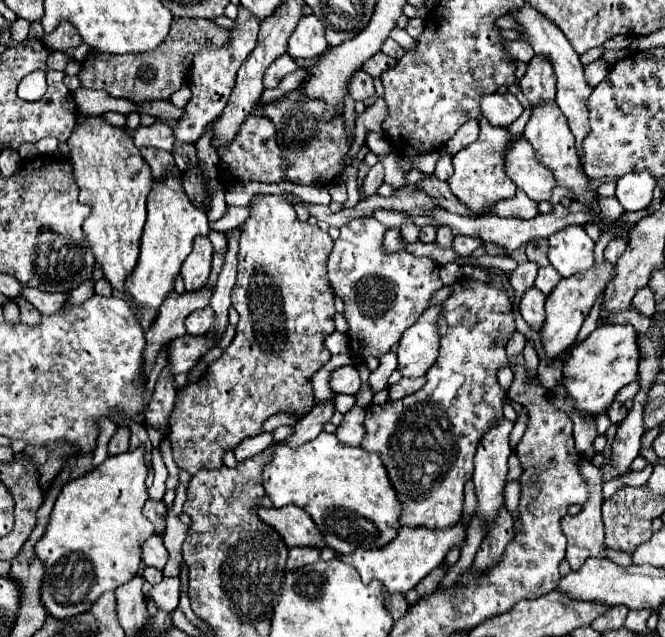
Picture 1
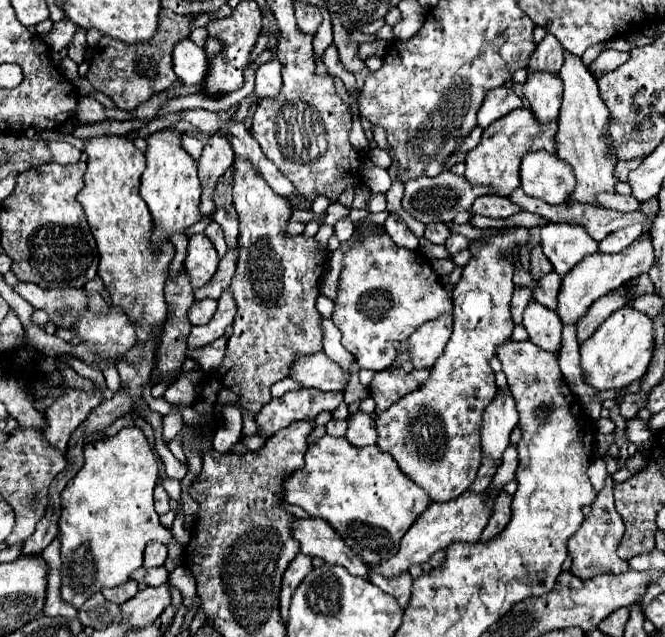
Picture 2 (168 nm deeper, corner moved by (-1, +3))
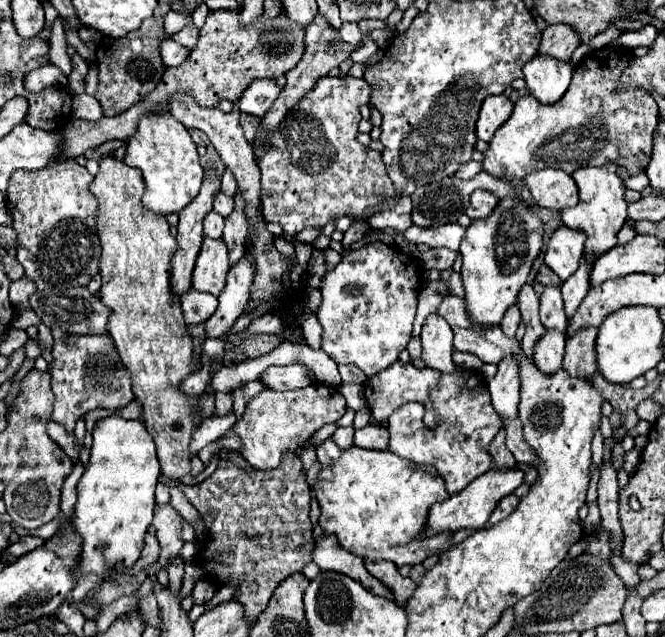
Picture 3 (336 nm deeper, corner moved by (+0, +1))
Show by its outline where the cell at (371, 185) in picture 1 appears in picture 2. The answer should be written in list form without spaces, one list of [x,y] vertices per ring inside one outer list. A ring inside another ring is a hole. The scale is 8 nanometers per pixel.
[[[378,147],[370,151],[370,159],[372,159],[372,163],[374,163],[374,165],[378,165],[378,167],[384,167],[384,169],[388,169],[388,167],[390,167],[390,163],[392,163],[390,155],[388,155],[386,151],[378,149]]]

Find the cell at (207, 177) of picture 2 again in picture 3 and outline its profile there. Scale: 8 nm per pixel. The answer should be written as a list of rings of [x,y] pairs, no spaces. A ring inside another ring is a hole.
[[[207,169],[203,187],[199,195],[179,213],[179,233],[177,243],[179,249],[171,261],[173,265],[173,293],[175,297],[181,297],[185,291],[191,289],[191,273],[195,259],[199,255],[201,243],[203,243],[203,217],[213,209],[213,197],[219,191],[219,179],[215,169]]]

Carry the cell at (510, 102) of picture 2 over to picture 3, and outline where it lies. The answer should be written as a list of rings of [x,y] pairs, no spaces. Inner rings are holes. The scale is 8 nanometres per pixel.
[[[491,95],[483,101],[477,119],[477,137],[491,141],[495,131],[511,117],[513,103],[505,95]]]

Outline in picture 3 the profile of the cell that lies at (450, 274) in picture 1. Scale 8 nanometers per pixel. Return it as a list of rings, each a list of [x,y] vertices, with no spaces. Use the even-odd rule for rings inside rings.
[[[431,313],[421,331],[421,341],[423,341],[423,359],[427,367],[437,369],[441,373],[453,373],[455,363],[451,361],[453,355],[453,331],[449,329],[449,323],[437,315]]]

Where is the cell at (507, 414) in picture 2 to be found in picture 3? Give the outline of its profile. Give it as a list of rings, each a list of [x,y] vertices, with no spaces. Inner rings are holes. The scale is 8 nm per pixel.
[[[505,357],[499,365],[497,375],[487,383],[487,389],[491,393],[493,407],[501,419],[513,419],[517,417],[517,405],[519,405],[519,357]]]

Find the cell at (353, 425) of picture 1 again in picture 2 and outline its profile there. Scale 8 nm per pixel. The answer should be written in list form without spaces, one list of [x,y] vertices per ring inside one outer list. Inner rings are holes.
[[[358,411],[354,415],[348,417],[348,431],[346,431],[346,439],[354,445],[354,447],[362,447],[362,445],[374,445],[376,443],[376,429],[374,429],[374,419],[372,415]]]

